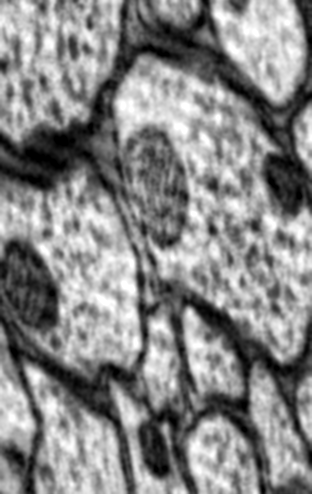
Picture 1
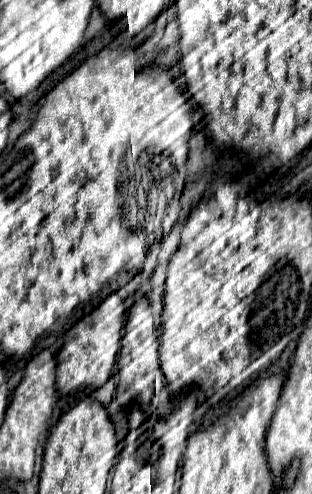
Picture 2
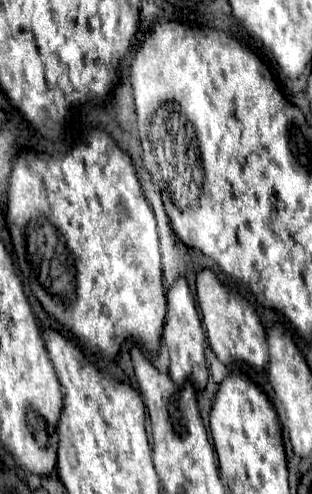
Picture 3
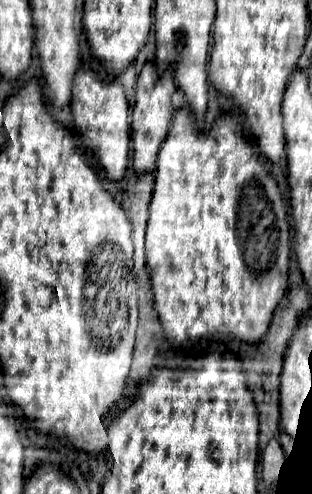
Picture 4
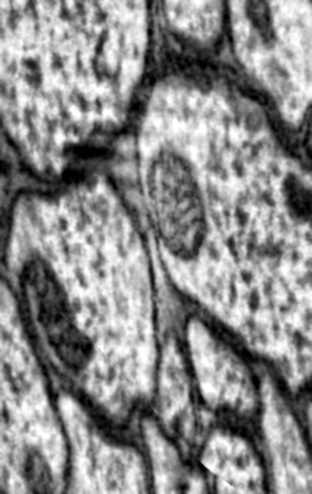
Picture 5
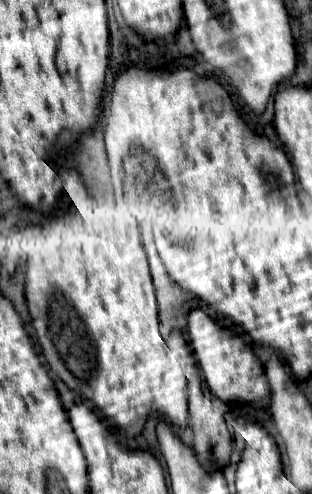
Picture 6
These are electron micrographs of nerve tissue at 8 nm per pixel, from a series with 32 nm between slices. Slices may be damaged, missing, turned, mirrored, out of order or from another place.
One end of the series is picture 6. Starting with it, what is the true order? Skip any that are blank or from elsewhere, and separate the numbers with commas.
6, 5, 4, 3, 2, 1

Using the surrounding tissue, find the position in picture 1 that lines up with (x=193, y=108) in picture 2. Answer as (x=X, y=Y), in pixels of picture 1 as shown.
(x=110, y=92)

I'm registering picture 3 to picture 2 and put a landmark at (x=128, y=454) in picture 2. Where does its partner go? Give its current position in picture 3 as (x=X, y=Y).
(x=197, y=430)

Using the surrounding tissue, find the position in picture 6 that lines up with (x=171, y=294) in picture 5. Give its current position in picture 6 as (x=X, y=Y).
(x=172, y=288)

